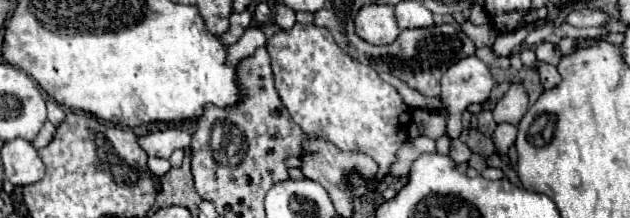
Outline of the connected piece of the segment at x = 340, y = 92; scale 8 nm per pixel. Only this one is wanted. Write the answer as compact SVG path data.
M295 24L267 42L275 88L291 118L309 138L321 138L345 152L363 152L379 164L379 174L393 164L397 148L407 140L411 108L379 74L345 54L327 28Z

